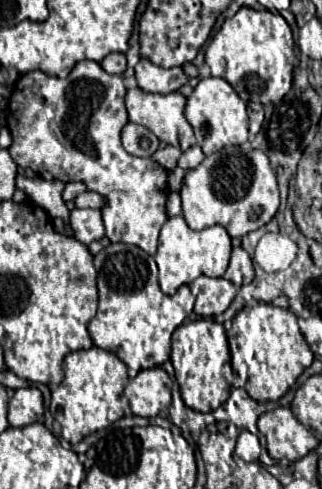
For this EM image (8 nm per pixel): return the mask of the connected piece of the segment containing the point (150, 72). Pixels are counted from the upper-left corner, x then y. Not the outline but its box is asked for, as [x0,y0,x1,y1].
[135,58,189,94]

